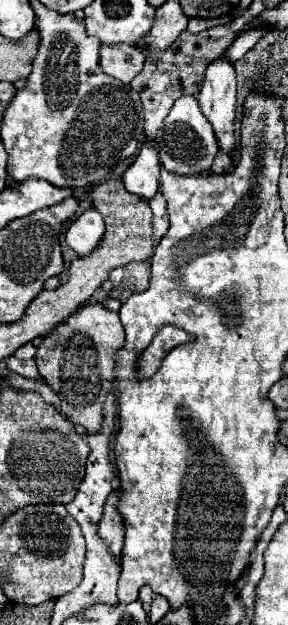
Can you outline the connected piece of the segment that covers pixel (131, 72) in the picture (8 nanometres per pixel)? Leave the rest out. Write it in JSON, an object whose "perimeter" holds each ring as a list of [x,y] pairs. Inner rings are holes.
{"perimeter":[[[102,45],[100,47],[100,67],[106,75],[130,83],[144,67],[144,55],[132,45]]]}

